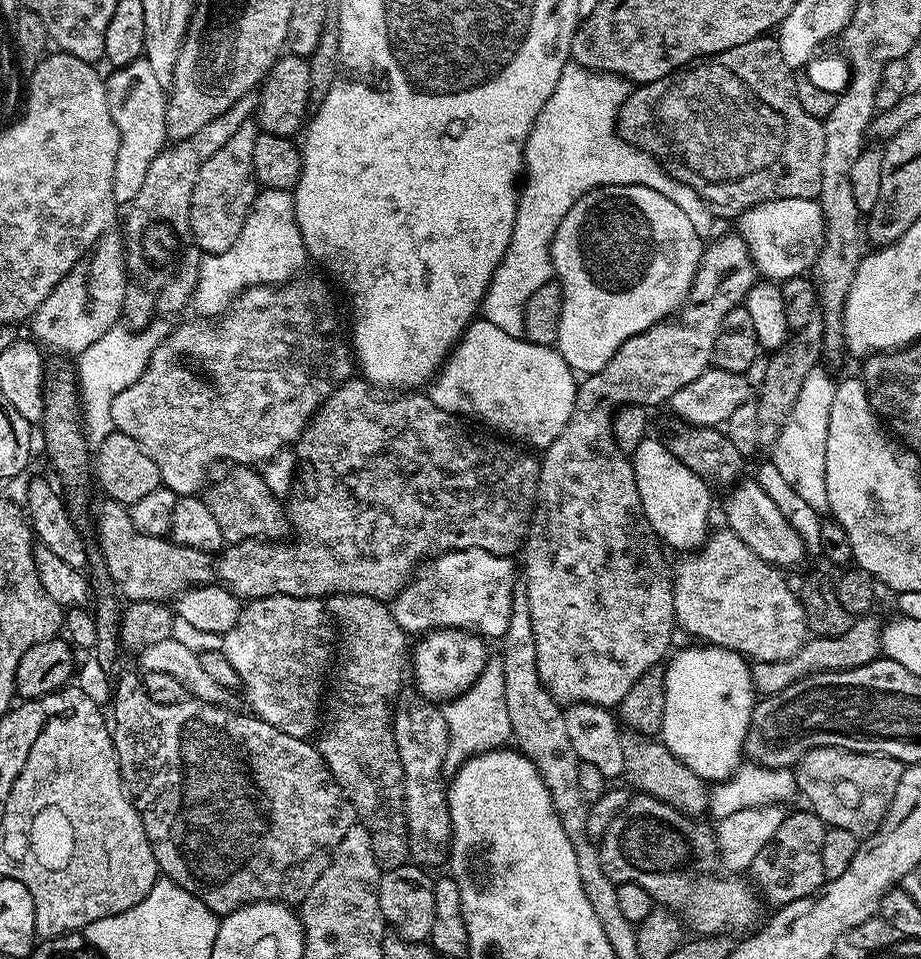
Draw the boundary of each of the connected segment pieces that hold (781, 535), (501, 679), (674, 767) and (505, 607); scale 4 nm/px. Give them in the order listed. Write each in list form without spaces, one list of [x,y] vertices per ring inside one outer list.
[[[754,478],[741,479],[729,491],[729,496],[724,500],[724,520],[727,531],[734,533],[738,538],[742,538],[742,542],[746,542],[746,546],[750,546],[750,550],[754,550],[754,554],[758,554],[758,558],[762,558],[767,564],[774,564],[781,570],[789,570],[795,564],[800,564],[804,560],[804,552],[806,553],[806,545],[802,537],[798,534],[790,522],[786,522],[786,518],[782,514],[782,510],[778,510],[778,506],[774,506],[774,498],[770,498],[770,494],[766,494],[766,490],[762,490],[762,486]]]
[[[489,659],[482,674],[462,695],[447,701],[442,708],[448,730],[448,748],[443,762],[447,777],[456,776],[457,771],[471,756],[493,748],[507,745],[512,735],[510,712],[506,708],[506,682],[503,659]]]
[[[635,730],[625,731],[622,735],[622,754],[624,776],[636,787],[637,793],[653,796],[658,802],[666,802],[683,816],[700,818],[709,811],[709,787],[706,781],[686,767],[659,739]]]
[[[486,550],[444,552],[419,566],[403,590],[390,602],[395,621],[410,636],[420,636],[439,628],[463,628],[487,639],[503,639],[509,629],[516,591],[514,560]]]

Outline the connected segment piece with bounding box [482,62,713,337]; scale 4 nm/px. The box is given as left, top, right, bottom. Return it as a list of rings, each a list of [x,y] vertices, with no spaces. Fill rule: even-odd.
[[[570,62],[562,70],[562,78],[556,83],[554,94],[542,106],[538,118],[532,127],[532,133],[524,144],[524,166],[526,175],[522,180],[522,187],[519,189],[520,201],[516,207],[514,218],[514,234],[510,236],[510,246],[494,270],[494,278],[490,282],[488,292],[484,296],[482,305],[483,319],[494,322],[498,330],[506,330],[506,334],[523,337],[524,334],[524,304],[541,286],[553,279],[552,271],[552,239],[562,226],[562,218],[590,190],[603,188],[605,184],[614,186],[630,186],[641,184],[647,188],[658,190],[658,194],[666,194],[682,210],[686,210],[686,218],[694,222],[694,230],[698,230],[701,238],[708,238],[712,232],[712,212],[707,200],[703,200],[694,189],[681,184],[673,176],[668,175],[664,165],[656,157],[651,156],[635,144],[625,142],[618,135],[618,117],[620,107],[626,102],[630,91],[629,81],[623,76],[615,76],[612,72],[592,72],[581,64]]]

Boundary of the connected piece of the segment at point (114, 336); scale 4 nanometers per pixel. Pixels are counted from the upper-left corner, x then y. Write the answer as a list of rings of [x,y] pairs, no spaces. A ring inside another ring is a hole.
[[[153,322],[139,330],[117,326],[102,334],[102,338],[94,342],[94,346],[86,346],[86,350],[79,353],[80,365],[76,368],[77,374],[80,375],[78,403],[82,417],[82,431],[89,446],[106,442],[108,435],[116,431],[110,407],[112,399],[122,394],[122,390],[134,386],[138,378],[142,378],[154,350],[164,343],[165,335],[166,328],[159,322]]]

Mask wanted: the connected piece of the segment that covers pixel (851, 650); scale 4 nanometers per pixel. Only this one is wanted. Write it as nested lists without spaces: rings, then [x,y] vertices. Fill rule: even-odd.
[[[869,614],[853,619],[850,630],[846,634],[837,636],[818,636],[805,640],[804,645],[785,660],[766,662],[757,660],[751,665],[752,681],[757,693],[761,697],[776,696],[786,686],[798,682],[804,676],[813,676],[819,672],[841,672],[842,670],[854,670],[858,666],[866,666],[874,662],[881,655],[880,634],[882,631],[881,621],[875,620],[875,615]]]

